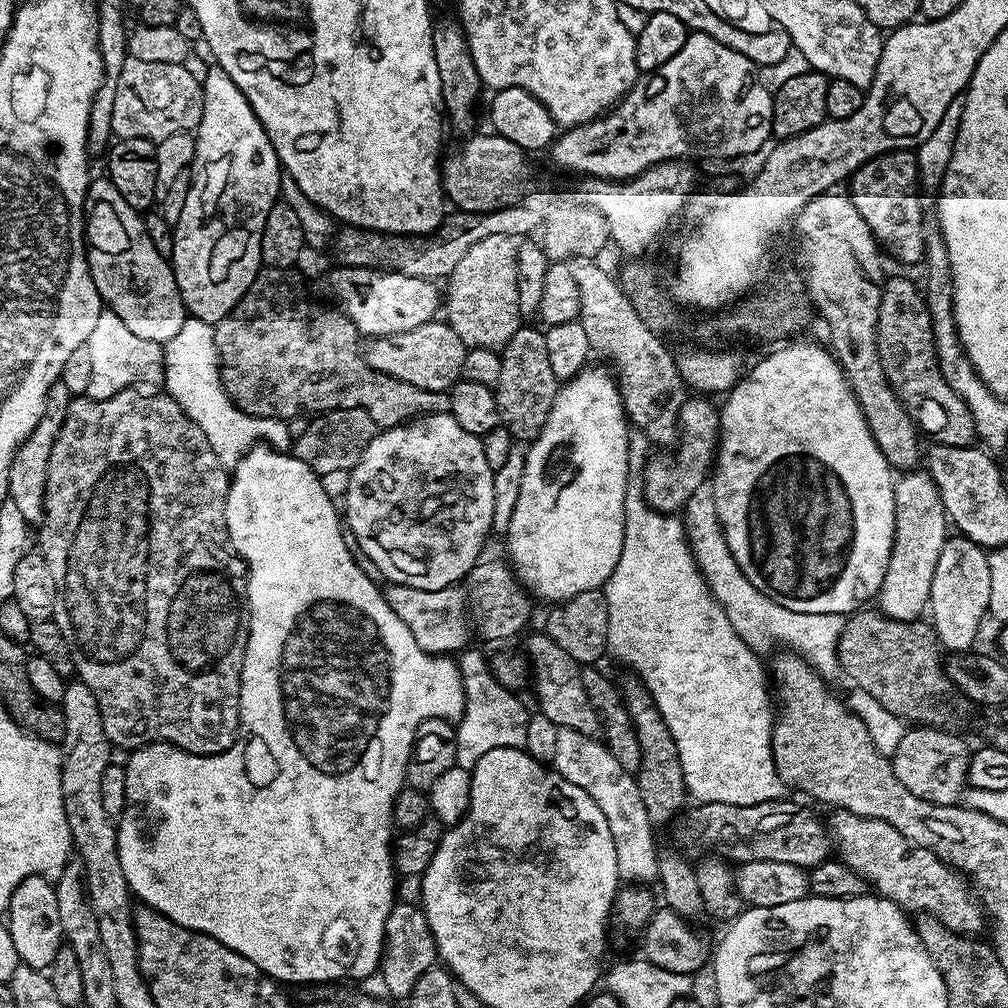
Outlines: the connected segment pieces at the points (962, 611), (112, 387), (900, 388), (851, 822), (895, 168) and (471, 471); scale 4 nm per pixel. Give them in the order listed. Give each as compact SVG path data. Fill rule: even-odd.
M959 534L951 535L944 541L942 553L938 556L928 599L930 623L945 651L955 654L973 649L989 602L990 568L987 553L972 540Z
M107 310L101 311L94 330L90 330L91 373L90 386L86 393L91 400L105 400L126 388L137 386L163 385L164 382L164 350L158 342L150 342L150 338L141 338L134 334L118 318L118 314Z
M889 275L882 285L880 293L880 309L878 310L878 326L876 327L876 341L878 342L878 358L882 358L882 370L886 370L886 378L894 390L894 394L902 402L902 406L910 414L917 429L921 433L929 432L937 444L946 446L973 447L977 439L976 427L972 411L950 390L950 382L942 378L942 370L938 366L934 334L932 333L932 319L924 301L924 293L912 280L904 276Z
M836 810L831 814L832 817L827 817L826 827L835 855L884 899L894 902L908 914L921 912L930 914L938 918L942 926L946 926L951 932L960 933L961 936L971 937L973 934L980 934L983 928L985 931L986 913L974 895L969 881L956 869L951 868L949 864L943 864L930 850L910 843L905 836L898 834L898 830L894 830L894 826L890 826L890 822L882 822L878 818L866 818L843 810Z
M901 150L876 156L852 173L851 184L850 199L858 214L866 218L866 226L870 226L872 237L883 245L887 255L889 252L894 259L904 264L919 265L926 255L926 238L922 234L926 209L920 205L922 189L915 155L911 151Z
M433 414L413 418L396 428L377 431L375 438L366 446L360 461L347 473L346 479L348 479L348 489L344 492L344 508L342 504L343 523L354 544L354 539L356 539L355 547L357 549L360 547L364 551L363 555L370 562L374 562L377 573L381 577L384 575L385 581L414 586L418 590L442 590L459 585L467 577L469 570L481 559L480 551L484 548L484 539L492 532L492 519L494 518L493 470L486 462L483 439L462 430L462 426L458 426L458 422L454 422L451 414Z

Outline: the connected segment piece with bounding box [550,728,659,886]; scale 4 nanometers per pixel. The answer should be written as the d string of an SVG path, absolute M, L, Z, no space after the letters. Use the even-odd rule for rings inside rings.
M558 728L558 742L554 745L554 758L550 764L558 775L566 778L566 782L574 782L574 786L582 786L582 790L586 790L586 794L590 794L590 798L594 798L594 802L598 802L598 810L602 810L602 814L606 814L606 826L610 826L610 838L614 838L614 850L618 854L621 881L631 882L636 886L647 885L647 880L655 881L659 874L656 861L658 841L656 842L652 837L654 827L647 818L646 808L639 797L635 775L622 770L622 766L618 766L618 762L614 762L614 754L610 754L608 747L599 739L582 734L573 728Z

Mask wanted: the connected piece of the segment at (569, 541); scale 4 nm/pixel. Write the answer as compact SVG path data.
M589 366L573 380L563 381L554 398L552 413L535 440L527 445L518 502L506 533L507 559L520 583L537 601L559 602L586 590L603 589L608 573L618 566L624 541L629 427L615 375L610 374L609 369L607 372L604 368Z

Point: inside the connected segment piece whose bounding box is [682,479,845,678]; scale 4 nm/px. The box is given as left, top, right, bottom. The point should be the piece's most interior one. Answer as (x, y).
(760, 621)

